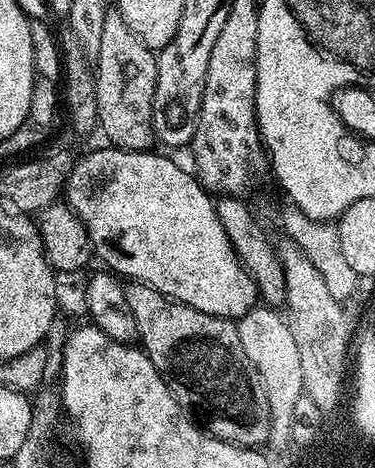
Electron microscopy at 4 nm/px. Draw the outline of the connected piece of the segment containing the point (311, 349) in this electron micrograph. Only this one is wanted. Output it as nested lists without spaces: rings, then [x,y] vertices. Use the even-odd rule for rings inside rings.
[[[283,238],[280,239],[280,244],[277,244],[277,255],[279,257],[279,261],[281,262],[281,266],[283,267],[283,286],[285,289],[285,309],[287,308],[287,312],[285,311],[285,319],[287,321],[287,325],[289,326],[289,334],[293,334],[293,343],[297,345],[297,355],[299,361],[301,362],[301,378],[303,379],[303,391],[305,395],[308,396],[313,402],[317,402],[317,406],[319,407],[319,411],[324,414],[330,414],[331,411],[334,410],[335,407],[339,404],[339,391],[342,390],[343,384],[345,388],[345,373],[349,368],[349,345],[352,343],[353,337],[353,328],[347,325],[347,316],[343,313],[344,305],[335,301],[331,294],[329,294],[328,287],[325,286],[325,280],[321,278],[321,274],[317,272],[317,268],[309,262],[309,258],[302,253],[294,242],[289,239]]]

